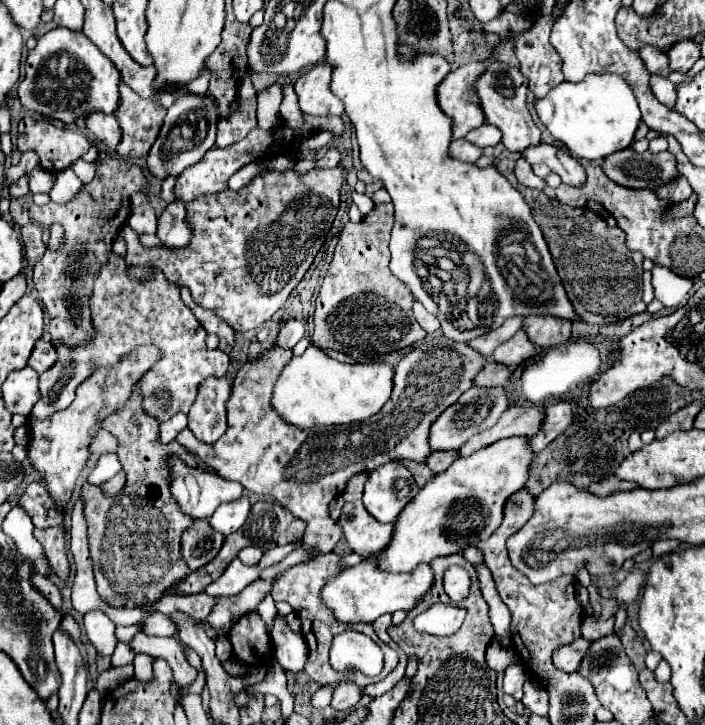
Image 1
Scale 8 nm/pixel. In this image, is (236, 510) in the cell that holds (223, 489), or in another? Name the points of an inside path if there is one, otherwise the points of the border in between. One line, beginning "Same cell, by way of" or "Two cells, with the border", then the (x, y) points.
Two cells, with the border (209, 520), (213, 516), (213, 513), (215, 513), (215, 511), (223, 503), (234, 501), (235, 499), (241, 498), (245, 494)

